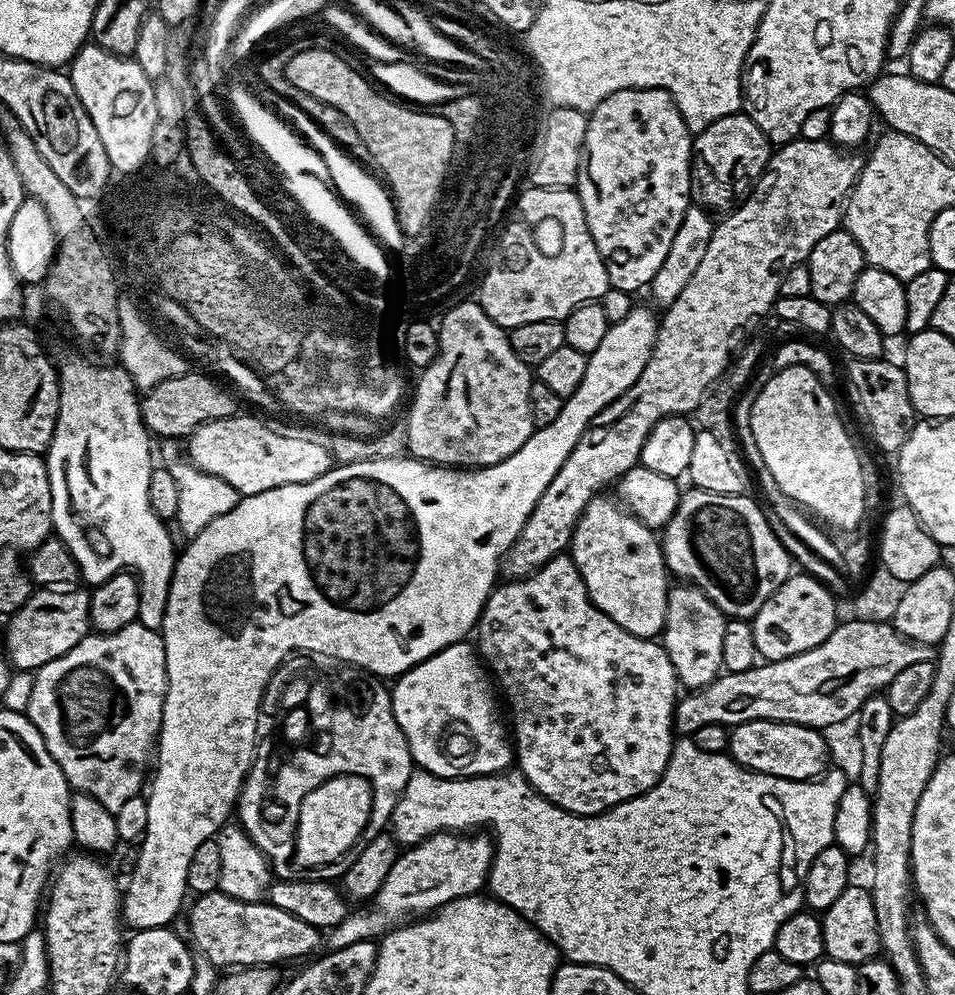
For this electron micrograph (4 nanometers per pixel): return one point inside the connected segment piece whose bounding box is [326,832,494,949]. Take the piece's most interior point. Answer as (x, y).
(446, 866)

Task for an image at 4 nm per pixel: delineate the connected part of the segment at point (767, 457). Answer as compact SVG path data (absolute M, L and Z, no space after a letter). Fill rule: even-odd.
M802 366L774 373L770 382L759 385L758 391L748 416L748 428L756 443L754 450L762 454L762 462L774 474L774 482L801 509L819 518L829 529L854 531L863 522L866 511L866 468L860 465L856 444L836 413L833 393L818 382L809 368Z

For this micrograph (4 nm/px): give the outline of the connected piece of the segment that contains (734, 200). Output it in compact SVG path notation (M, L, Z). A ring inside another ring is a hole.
M743 111L718 118L718 122L710 122L706 130L695 133L692 142L691 203L720 218L730 215L740 207L753 184L760 179L773 151L766 134L762 134L762 130L758 130Z

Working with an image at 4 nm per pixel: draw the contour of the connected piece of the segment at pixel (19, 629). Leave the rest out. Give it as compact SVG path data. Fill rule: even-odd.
M36 590L25 604L11 613L4 632L4 648L9 665L16 670L35 670L62 658L66 650L78 646L84 636L89 635L89 593L76 590Z

